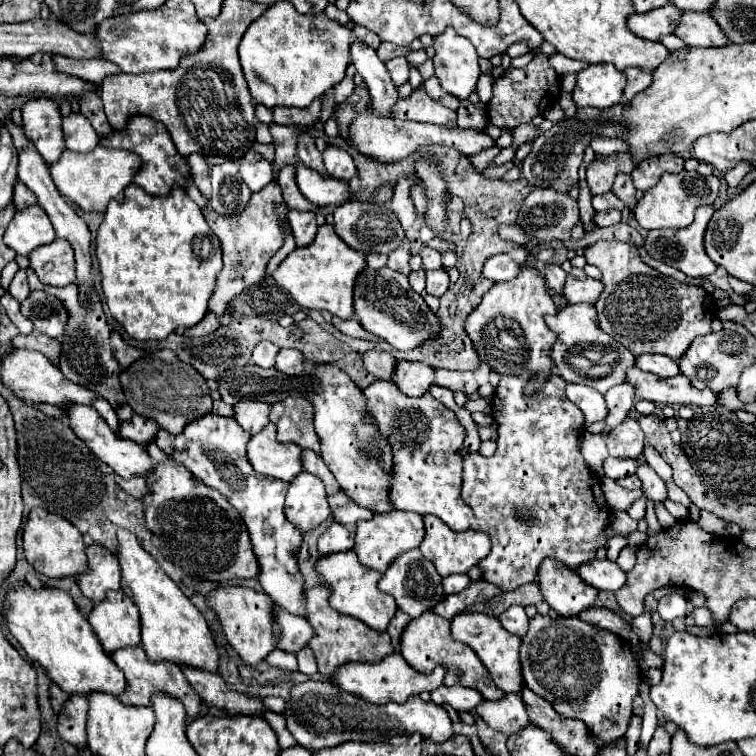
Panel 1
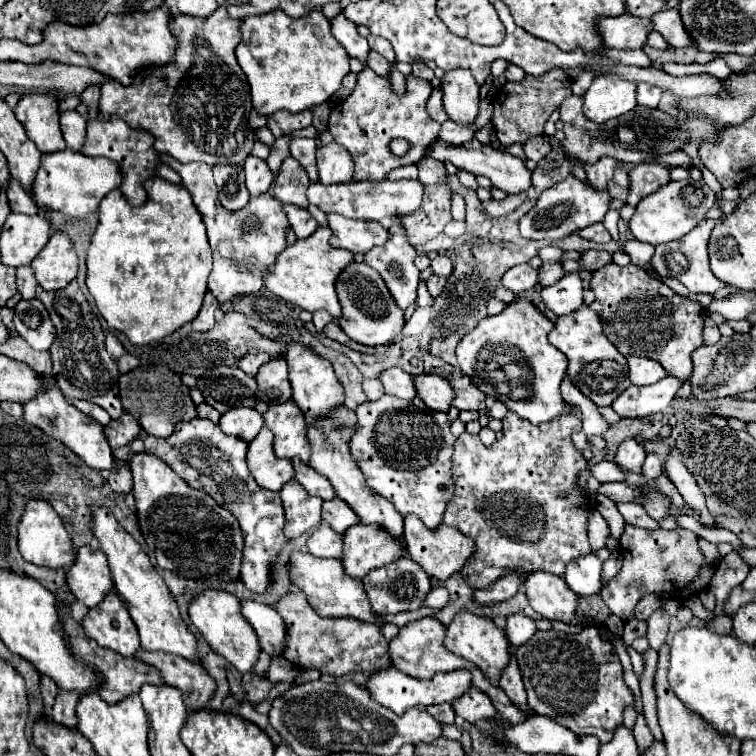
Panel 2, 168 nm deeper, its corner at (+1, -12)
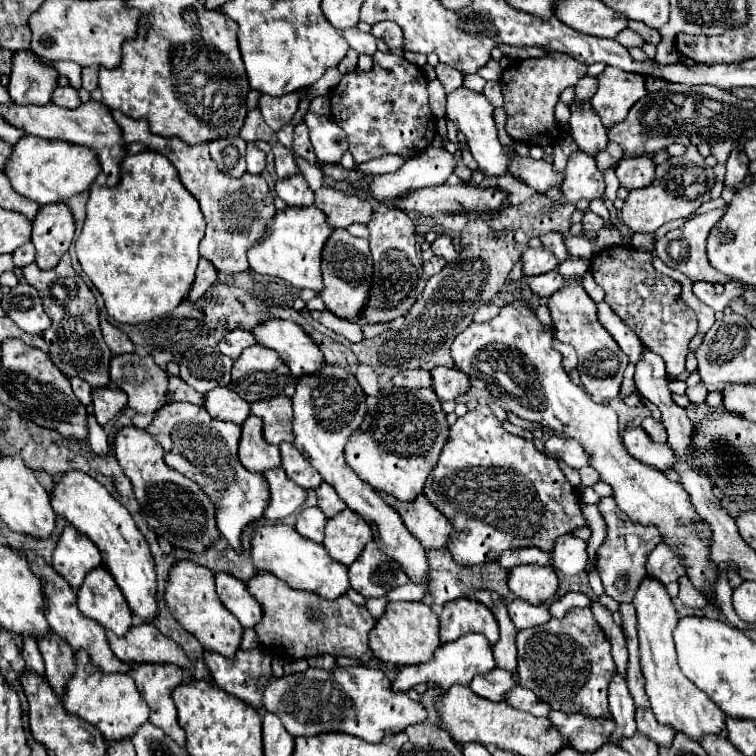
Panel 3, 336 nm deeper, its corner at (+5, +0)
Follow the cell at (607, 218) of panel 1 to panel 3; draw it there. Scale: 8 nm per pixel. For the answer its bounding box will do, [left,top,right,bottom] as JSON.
[582,210,604,232]

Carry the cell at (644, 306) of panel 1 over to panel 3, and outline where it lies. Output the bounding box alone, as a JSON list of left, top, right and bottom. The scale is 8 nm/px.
[592,246,698,376]

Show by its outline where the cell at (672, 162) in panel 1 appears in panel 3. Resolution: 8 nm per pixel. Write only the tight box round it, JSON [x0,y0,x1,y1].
[616,156,654,190]

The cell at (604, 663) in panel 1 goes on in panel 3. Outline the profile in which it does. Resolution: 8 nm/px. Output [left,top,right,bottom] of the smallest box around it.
[518,608,616,718]

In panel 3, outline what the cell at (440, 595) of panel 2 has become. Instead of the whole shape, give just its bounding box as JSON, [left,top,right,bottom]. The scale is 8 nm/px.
[386,584,426,602]

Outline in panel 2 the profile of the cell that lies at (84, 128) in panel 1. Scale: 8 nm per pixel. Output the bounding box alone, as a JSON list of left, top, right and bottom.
[60,110,86,152]

